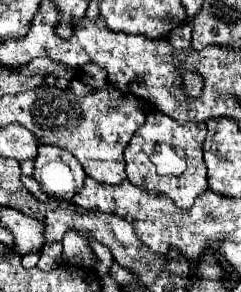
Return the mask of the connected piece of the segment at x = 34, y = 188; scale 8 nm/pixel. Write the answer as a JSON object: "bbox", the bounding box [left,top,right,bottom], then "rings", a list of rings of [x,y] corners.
{"bbox":[21,175,57,202],"rings":[[[21,175],[21,181],[23,182],[24,186],[29,190],[33,196],[35,196],[41,202],[47,202],[49,200],[57,200],[57,198],[51,198],[46,195],[46,193],[42,190],[39,183],[33,178],[28,177],[25,175]]]}

